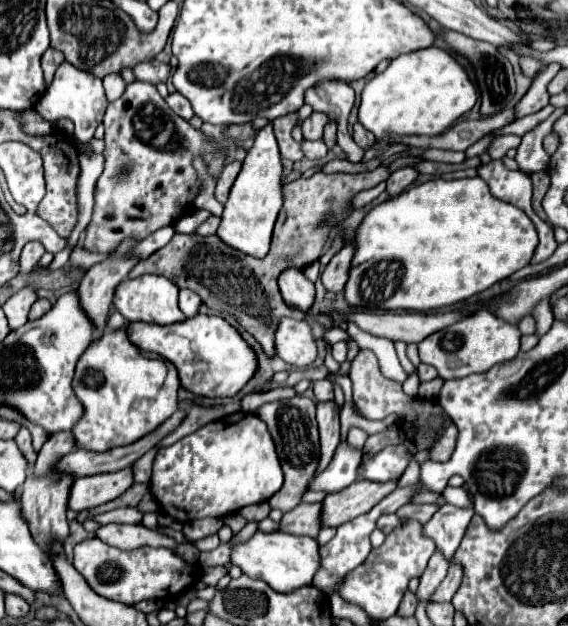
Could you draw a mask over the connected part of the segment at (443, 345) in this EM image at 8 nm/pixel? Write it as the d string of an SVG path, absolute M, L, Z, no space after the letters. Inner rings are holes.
M478 311L446 329L428 335L418 345L418 351L420 361L436 367L442 379L456 379L472 373L486 373L494 365L514 359L520 351L520 331L516 325L506 323L494 313L490 315L490 311Z

